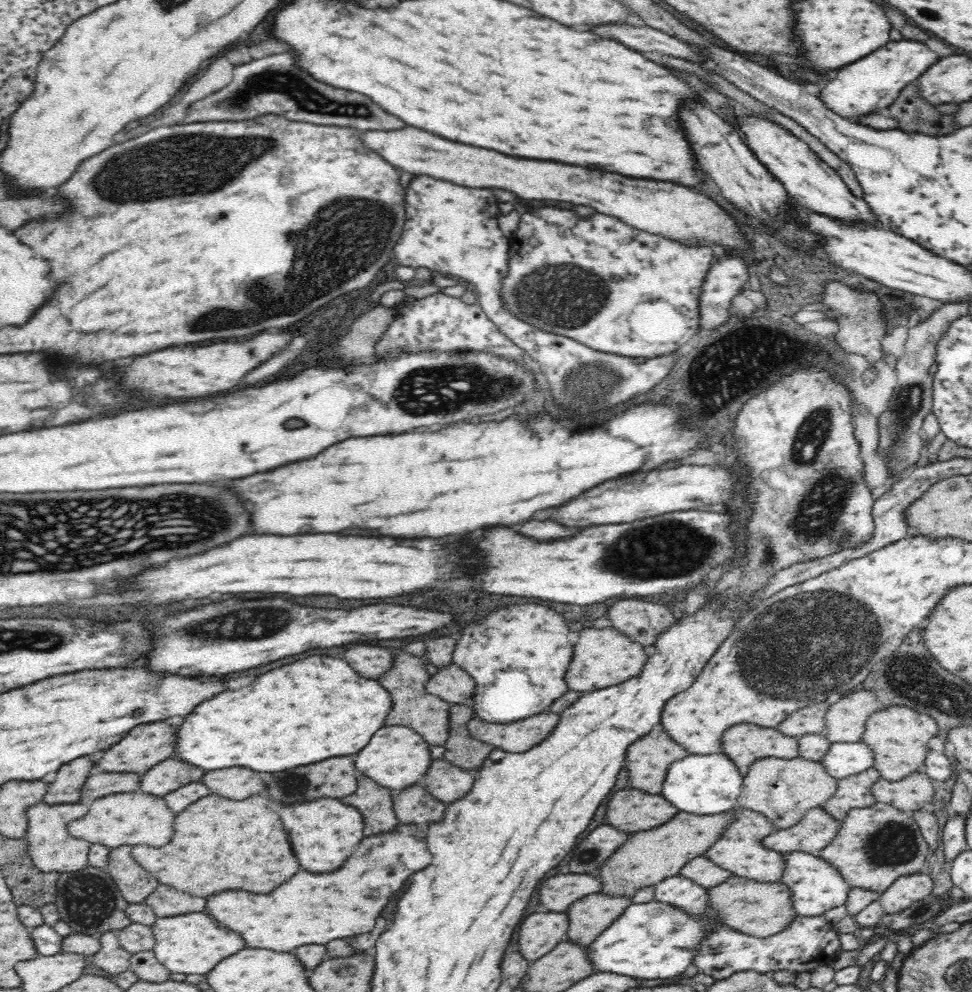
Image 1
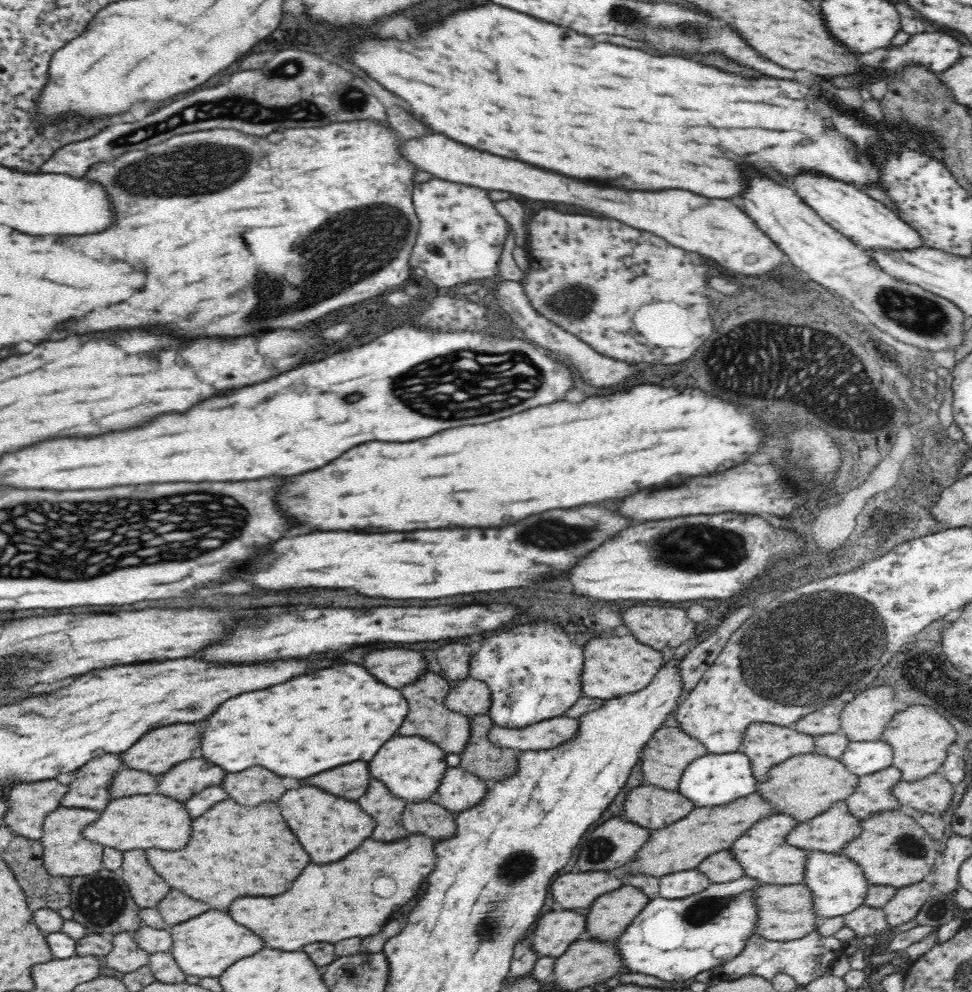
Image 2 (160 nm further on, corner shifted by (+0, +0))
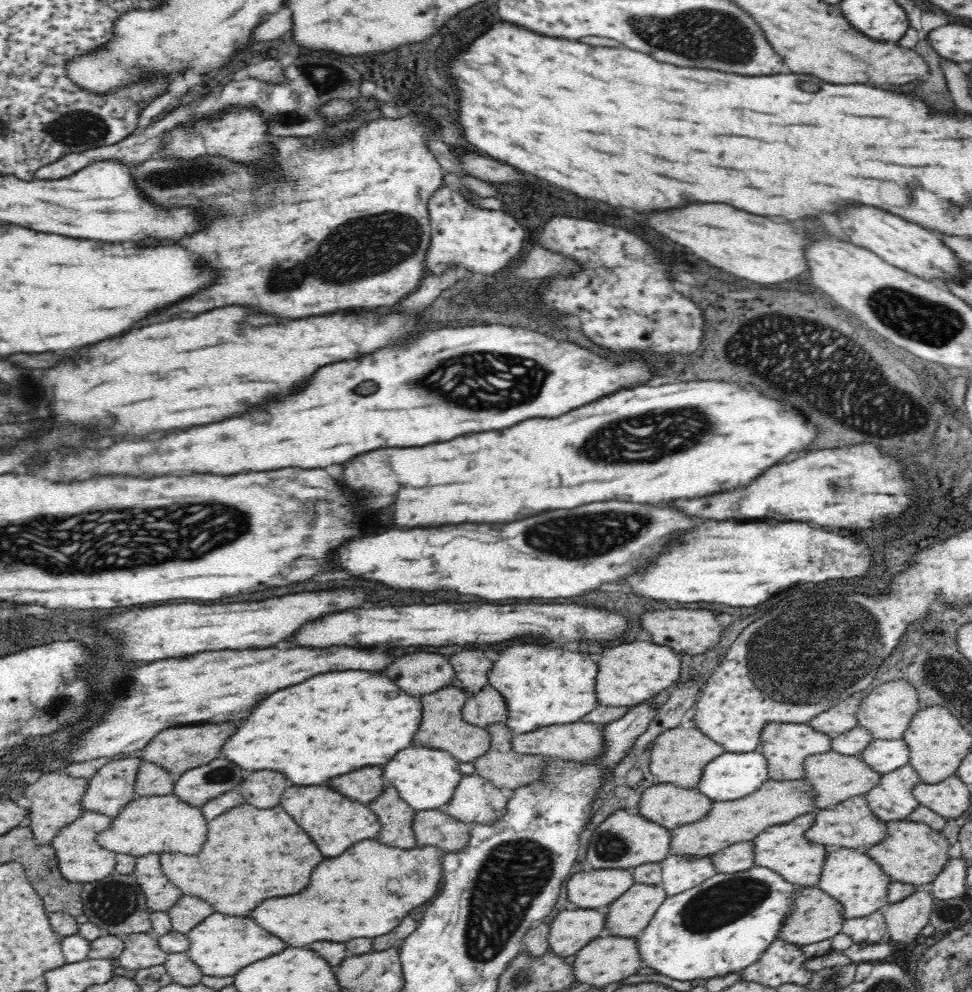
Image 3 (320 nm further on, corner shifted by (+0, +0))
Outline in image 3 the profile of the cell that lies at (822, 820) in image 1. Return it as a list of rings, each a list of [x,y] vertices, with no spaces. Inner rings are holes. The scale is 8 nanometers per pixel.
[[[858,795],[816,813],[815,821],[805,832],[805,837],[830,849],[867,850],[882,842],[887,837],[887,832],[887,822],[873,814],[865,795]]]

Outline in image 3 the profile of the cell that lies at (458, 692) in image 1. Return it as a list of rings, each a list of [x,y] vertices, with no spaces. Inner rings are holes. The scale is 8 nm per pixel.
[[[486,686],[480,692],[468,694],[464,706],[464,720],[486,729],[491,724],[505,726],[508,723],[508,705],[504,697],[493,687]]]

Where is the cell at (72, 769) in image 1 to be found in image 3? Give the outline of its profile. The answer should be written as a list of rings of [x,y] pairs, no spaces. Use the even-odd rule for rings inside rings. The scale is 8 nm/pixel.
[[[131,755],[113,758],[102,766],[90,779],[90,786],[81,800],[85,810],[115,819],[129,802],[137,798],[135,786],[141,762],[139,755]]]

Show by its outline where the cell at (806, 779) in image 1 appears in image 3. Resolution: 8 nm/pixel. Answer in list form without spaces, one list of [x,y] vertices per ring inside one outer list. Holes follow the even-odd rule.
[[[834,751],[815,754],[804,759],[804,766],[804,780],[814,787],[815,805],[822,809],[834,807],[839,802],[858,795],[865,795],[872,788],[876,788],[882,778],[882,774],[870,768],[860,754],[846,755]]]

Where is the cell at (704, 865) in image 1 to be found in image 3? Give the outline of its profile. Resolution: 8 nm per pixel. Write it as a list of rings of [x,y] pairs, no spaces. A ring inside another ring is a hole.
[[[753,841],[736,842],[719,850],[712,857],[718,873],[742,872],[756,865]]]

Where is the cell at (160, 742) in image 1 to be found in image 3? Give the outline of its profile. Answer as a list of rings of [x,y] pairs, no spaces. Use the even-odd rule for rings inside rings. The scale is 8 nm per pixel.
[[[206,724],[206,726],[190,726],[164,729],[159,732],[137,755],[144,761],[153,762],[166,769],[172,776],[186,774],[187,770],[209,764],[216,758],[222,758],[224,742],[236,732],[234,724]]]

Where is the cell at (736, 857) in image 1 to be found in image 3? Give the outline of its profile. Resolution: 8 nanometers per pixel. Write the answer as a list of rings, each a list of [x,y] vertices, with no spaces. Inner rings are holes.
[[[806,813],[792,819],[789,823],[768,827],[752,840],[755,846],[755,864],[771,868],[792,884],[801,884],[806,887],[816,886],[823,873],[825,858],[830,848],[805,837],[805,832],[814,821],[815,814]]]

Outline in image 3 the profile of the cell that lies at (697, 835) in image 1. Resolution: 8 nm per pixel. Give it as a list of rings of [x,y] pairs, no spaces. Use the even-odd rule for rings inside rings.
[[[804,779],[797,780],[769,780],[760,786],[759,790],[744,798],[733,801],[714,802],[708,814],[698,822],[685,824],[669,829],[671,834],[671,847],[669,854],[683,854],[684,856],[713,856],[719,850],[726,848],[736,842],[752,841],[768,827],[789,823],[792,819],[798,818],[806,813],[818,813],[822,808],[815,805],[814,787]]]

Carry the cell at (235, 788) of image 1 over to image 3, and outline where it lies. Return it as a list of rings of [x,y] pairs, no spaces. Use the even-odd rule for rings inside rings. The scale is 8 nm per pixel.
[[[260,770],[249,774],[242,782],[241,793],[248,803],[258,808],[272,808],[280,804],[280,796],[288,786],[292,786],[292,782],[284,778],[284,774],[274,770]]]

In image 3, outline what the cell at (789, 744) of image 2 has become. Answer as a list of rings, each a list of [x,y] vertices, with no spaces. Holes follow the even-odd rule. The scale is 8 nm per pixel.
[[[808,723],[768,724],[763,730],[758,750],[766,757],[768,776],[774,781],[805,779],[804,759],[832,751],[832,736],[814,730]]]

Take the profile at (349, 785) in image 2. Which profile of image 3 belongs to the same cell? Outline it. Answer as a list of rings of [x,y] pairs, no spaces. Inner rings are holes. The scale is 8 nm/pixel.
[[[368,766],[368,768],[356,770],[356,772],[344,774],[340,778],[334,778],[330,782],[330,788],[334,788],[336,792],[340,792],[352,800],[368,804],[368,802],[375,801],[386,786],[382,782],[382,768]]]

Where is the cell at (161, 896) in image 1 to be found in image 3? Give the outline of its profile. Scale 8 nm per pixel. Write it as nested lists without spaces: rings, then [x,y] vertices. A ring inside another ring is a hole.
[[[182,895],[166,913],[172,919],[173,930],[187,934],[214,912],[209,902],[194,895]]]

